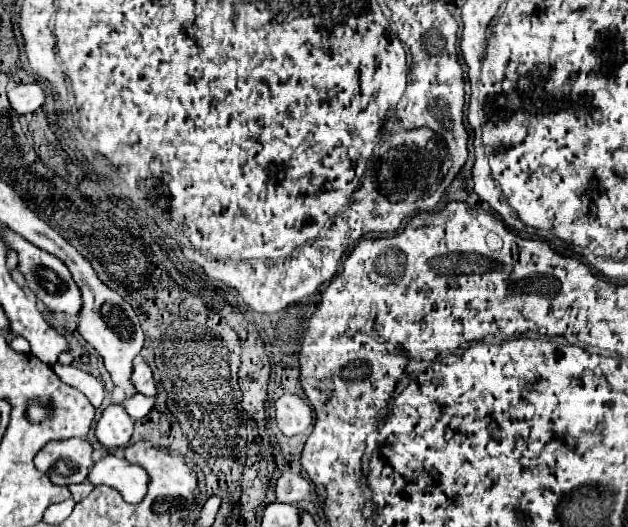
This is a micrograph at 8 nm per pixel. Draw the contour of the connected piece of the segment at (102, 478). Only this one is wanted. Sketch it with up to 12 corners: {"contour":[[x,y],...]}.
{"contour":[[118,454],[98,460],[94,486],[112,486],[130,504],[142,502],[150,476]]}

